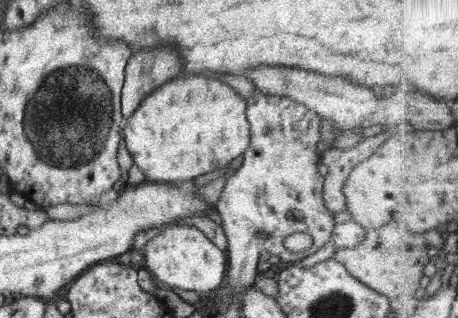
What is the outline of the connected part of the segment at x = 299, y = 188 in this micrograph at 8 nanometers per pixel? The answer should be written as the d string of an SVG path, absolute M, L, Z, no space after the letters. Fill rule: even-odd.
M255 92L246 99L246 115L250 124L251 142L243 153L240 168L225 181L216 208L222 219L222 227L228 239L228 261L226 277L232 285L232 296L238 297L248 287L255 285L257 267L262 252L268 252L282 262L295 262L311 256L331 242L334 231L334 212L330 211L323 198L323 178L319 164L326 161L326 155L316 152L316 144L321 140L322 119L305 104L266 93ZM292 233L308 233L314 243L312 247L292 253L284 247L284 239Z

